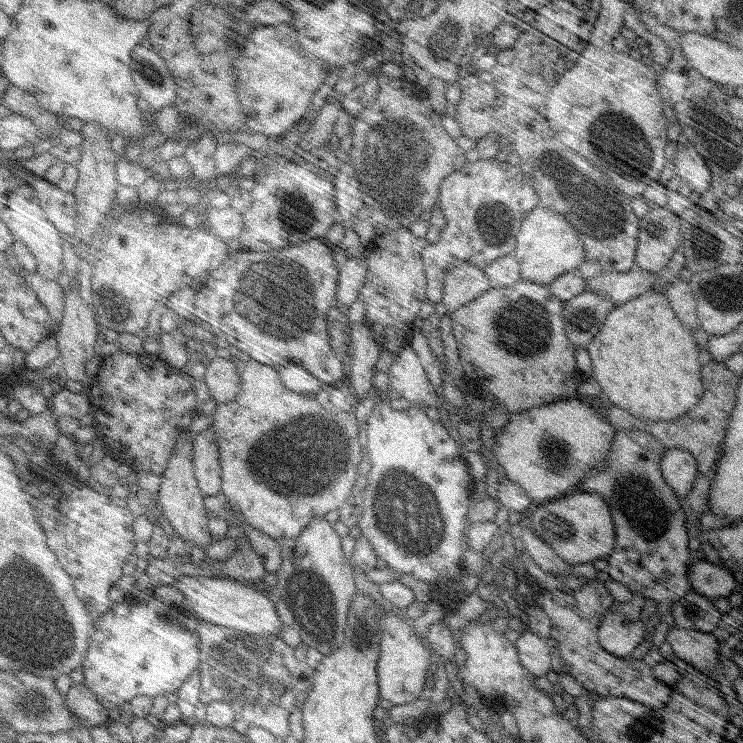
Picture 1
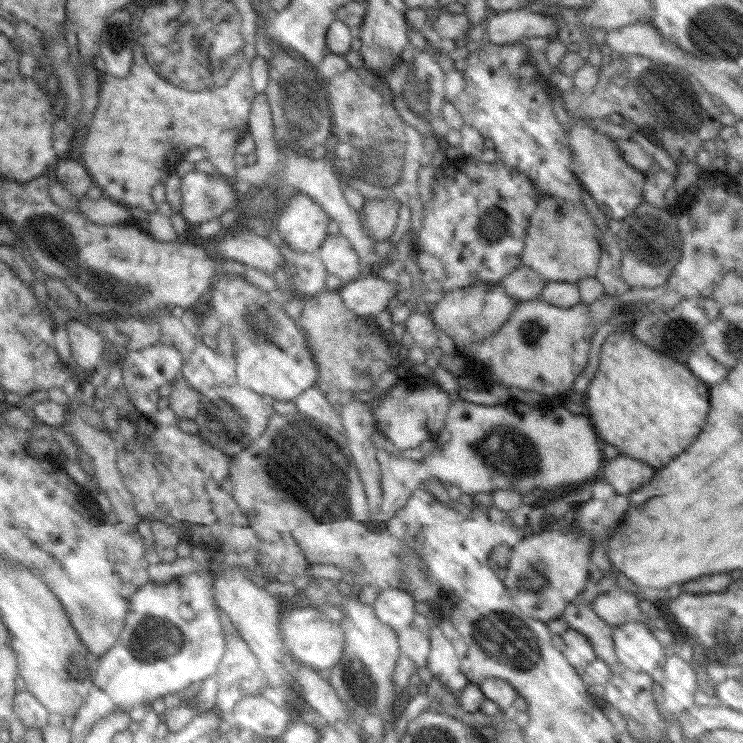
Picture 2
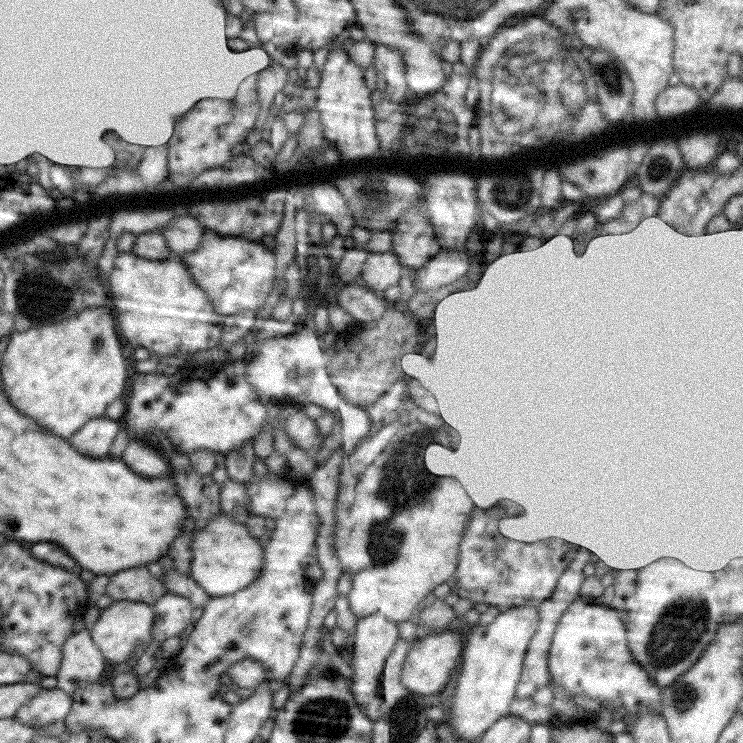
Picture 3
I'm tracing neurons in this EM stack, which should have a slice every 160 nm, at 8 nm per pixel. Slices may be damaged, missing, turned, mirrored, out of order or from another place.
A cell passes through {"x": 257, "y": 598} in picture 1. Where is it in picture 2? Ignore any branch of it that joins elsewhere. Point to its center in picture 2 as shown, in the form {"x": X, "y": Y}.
{"x": 309, "y": 636}

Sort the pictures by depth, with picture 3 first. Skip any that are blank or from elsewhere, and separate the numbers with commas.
3, 2, 1

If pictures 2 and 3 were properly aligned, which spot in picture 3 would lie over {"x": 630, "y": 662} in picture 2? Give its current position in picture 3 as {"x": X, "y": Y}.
{"x": 127, "y": 634}

